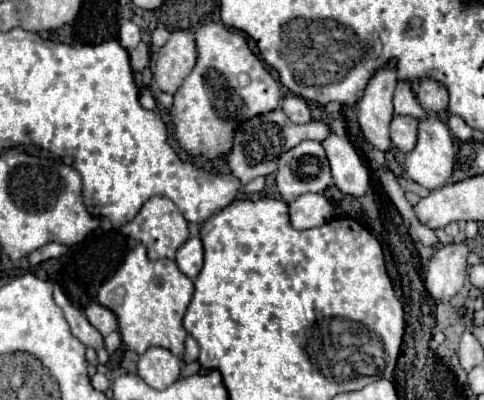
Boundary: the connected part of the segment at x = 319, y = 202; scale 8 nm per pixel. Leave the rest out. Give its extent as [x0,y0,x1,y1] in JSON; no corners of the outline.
[290,193,332,229]

